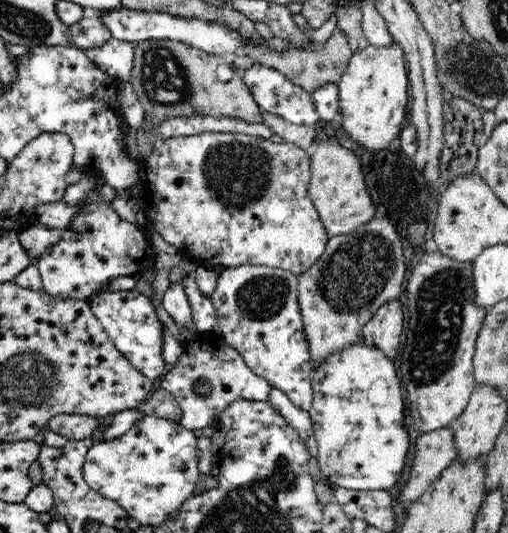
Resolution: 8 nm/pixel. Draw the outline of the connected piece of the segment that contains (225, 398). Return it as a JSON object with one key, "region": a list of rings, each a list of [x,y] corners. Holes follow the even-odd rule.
{"region":[[[219,330],[196,331],[193,339],[189,339],[185,344],[183,351],[184,354],[174,363],[173,368],[164,375],[160,387],[173,394],[181,406],[183,413],[179,423],[185,429],[193,432],[195,429],[217,426],[217,418],[220,418],[221,411],[238,399],[269,402],[269,393],[274,387],[249,369],[241,353],[237,353],[237,350],[225,342]],[[197,380],[209,382],[211,391],[207,397],[194,390],[194,383]]]}

